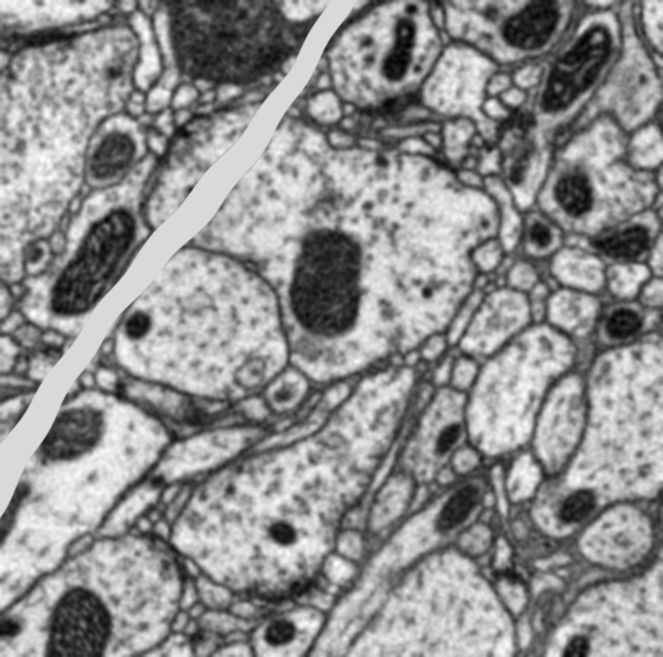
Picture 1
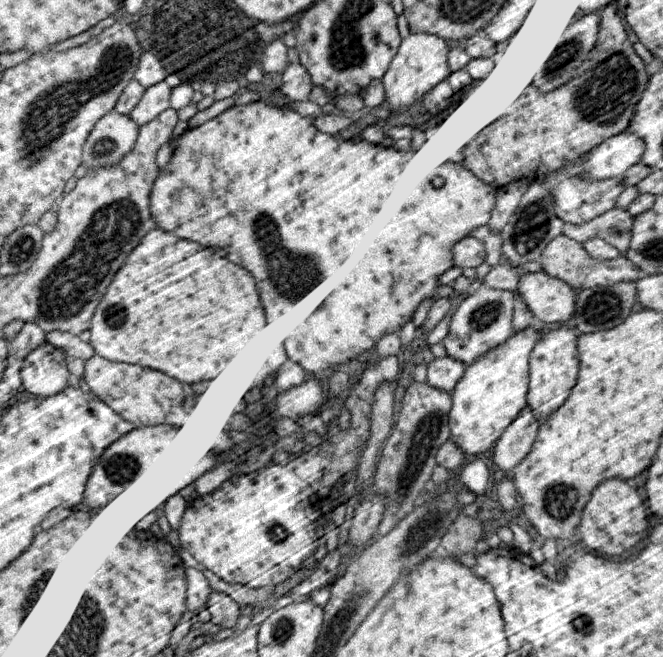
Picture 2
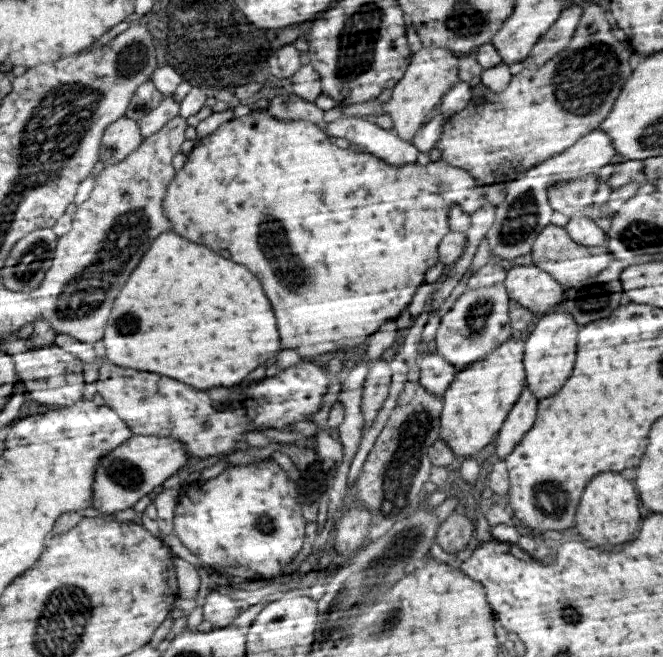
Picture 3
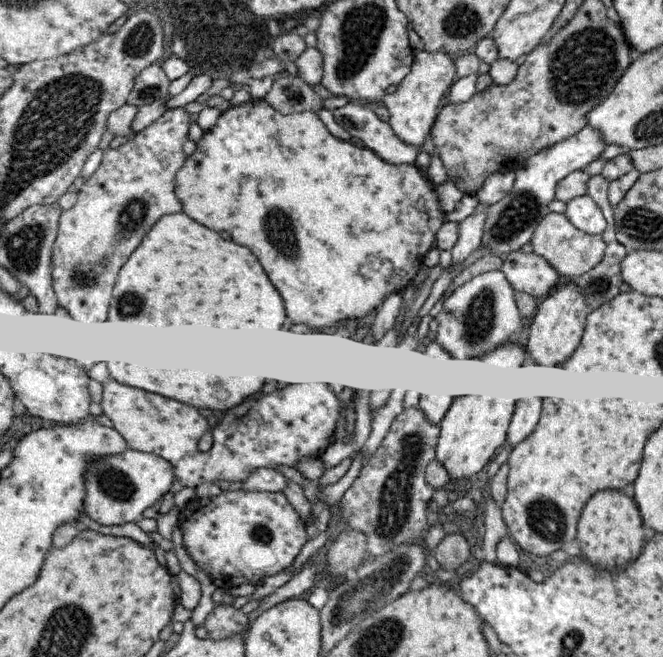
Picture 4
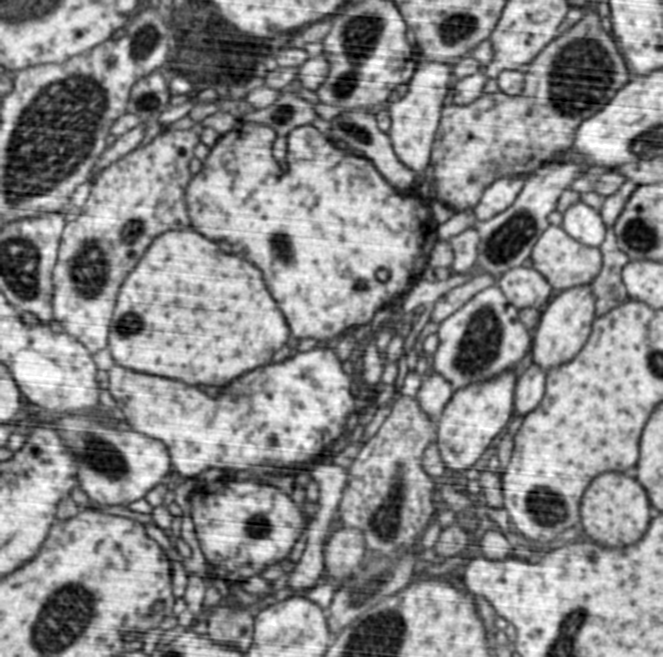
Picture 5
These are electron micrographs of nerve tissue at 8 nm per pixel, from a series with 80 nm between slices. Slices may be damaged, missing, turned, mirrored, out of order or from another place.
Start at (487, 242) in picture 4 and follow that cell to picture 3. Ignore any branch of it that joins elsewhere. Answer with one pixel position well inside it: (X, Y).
(524, 213)

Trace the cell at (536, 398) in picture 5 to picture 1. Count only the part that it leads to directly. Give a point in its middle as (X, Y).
(523, 477)

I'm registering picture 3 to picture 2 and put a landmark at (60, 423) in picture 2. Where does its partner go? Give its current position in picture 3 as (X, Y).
(69, 430)

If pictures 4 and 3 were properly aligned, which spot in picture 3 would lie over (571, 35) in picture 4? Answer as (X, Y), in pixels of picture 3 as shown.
(570, 47)

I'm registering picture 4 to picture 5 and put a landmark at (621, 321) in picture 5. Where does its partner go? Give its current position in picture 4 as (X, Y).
(622, 309)

